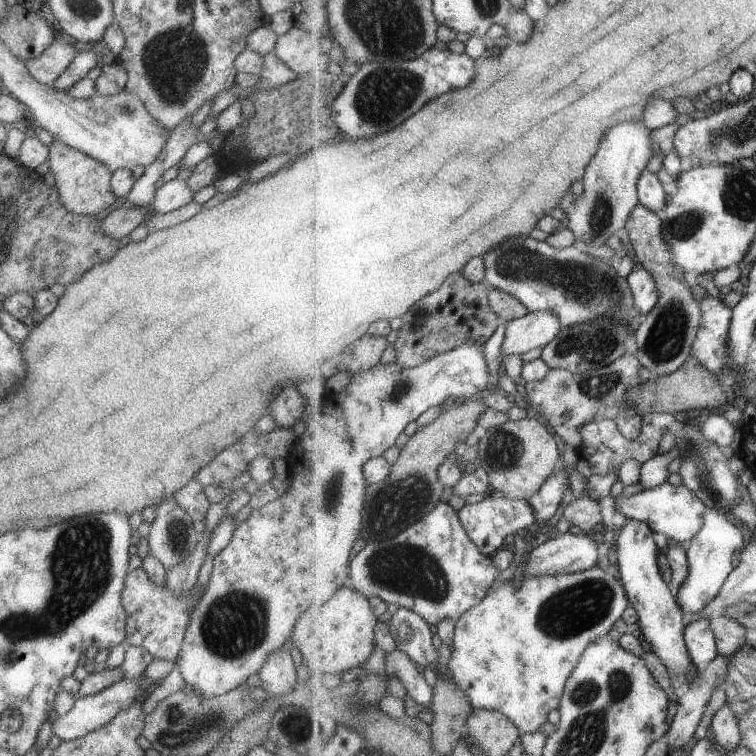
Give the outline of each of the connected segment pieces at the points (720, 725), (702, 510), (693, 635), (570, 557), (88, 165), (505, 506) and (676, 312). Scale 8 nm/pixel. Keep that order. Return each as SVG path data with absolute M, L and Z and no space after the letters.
M729 701L715 714L712 729L717 737L717 743L725 752L734 752L745 742L740 727L740 718Z
M666 482L658 488L641 491L632 496L619 495L615 498L616 511L628 519L637 519L650 524L654 531L665 533L678 544L689 545L704 529L704 518L709 510L707 503L691 487Z
M711 618L694 622L687 628L687 644L694 664L699 668L708 666L720 655L717 637L712 630Z
M573 530L558 538L552 538L544 542L530 552L525 561L525 576L557 576L560 574L588 571L598 566L602 558L609 549L605 544L600 544L590 533Z
M53 142L49 147L49 159L50 172L56 180L55 187L60 201L66 206L68 212L76 216L97 216L115 202L115 195L110 188L113 172L110 172L108 166L100 164L96 158L90 158L78 150L72 150L70 146L60 142Z
M499 493L477 504L467 504L460 511L462 523L471 535L472 541L484 554L494 557L498 550L505 547L504 539L516 534L519 530L526 530L534 524L539 524L538 510L524 499L508 498Z
M640 204L632 210L626 226L632 247L639 261L654 274L662 298L658 306L646 316L646 322L637 330L638 353L640 362L653 374L666 377L675 374L693 356L694 344L698 340L700 324L702 324L702 306L700 301L693 298L692 286L686 280L686 270L674 262L674 250L664 238L664 222L662 215Z

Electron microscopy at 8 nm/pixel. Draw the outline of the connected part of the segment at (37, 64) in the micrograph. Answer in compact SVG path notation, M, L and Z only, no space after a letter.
M58 34L48 49L44 50L44 54L40 54L40 58L26 62L25 66L34 80L51 86L68 69L77 54L73 41Z

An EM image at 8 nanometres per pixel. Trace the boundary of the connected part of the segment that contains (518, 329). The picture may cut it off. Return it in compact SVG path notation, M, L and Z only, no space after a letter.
M552 310L531 311L528 316L508 323L506 341L503 345L505 355L523 356L535 348L546 349L563 332L562 318Z

